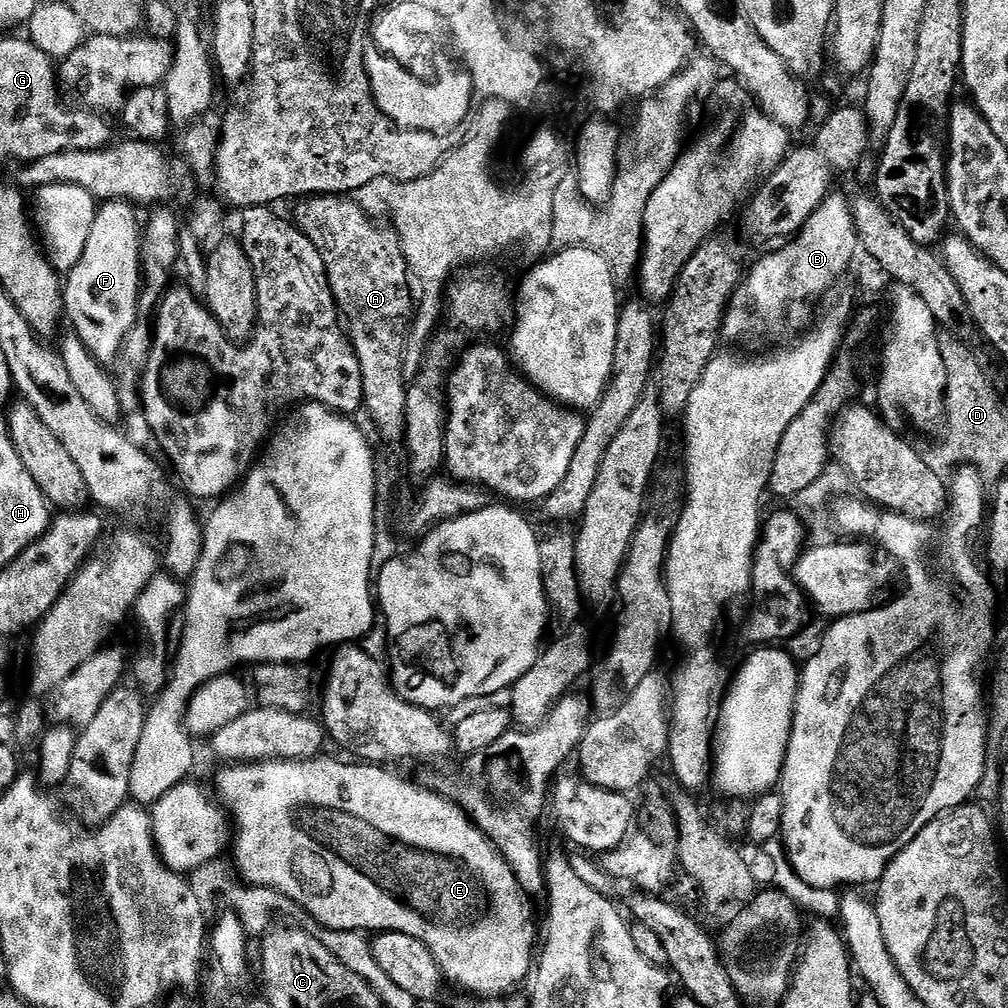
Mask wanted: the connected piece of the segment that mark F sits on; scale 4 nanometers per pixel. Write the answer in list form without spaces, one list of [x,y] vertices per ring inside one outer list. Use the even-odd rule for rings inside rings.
[[[106,200],[97,207],[96,217],[94,218],[94,226],[90,230],[90,238],[86,242],[86,250],[82,250],[82,258],[78,262],[78,266],[74,266],[71,272],[67,273],[66,279],[63,281],[64,286],[64,311],[66,320],[72,323],[74,334],[79,337],[81,342],[88,347],[90,352],[94,354],[97,361],[105,366],[112,366],[112,363],[121,359],[124,344],[128,340],[129,334],[136,327],[141,319],[140,310],[140,286],[142,283],[142,220],[136,217],[137,209],[133,207],[127,200]]]

